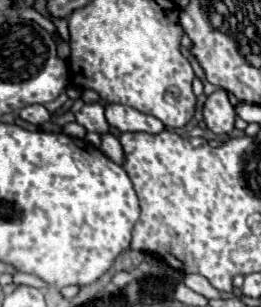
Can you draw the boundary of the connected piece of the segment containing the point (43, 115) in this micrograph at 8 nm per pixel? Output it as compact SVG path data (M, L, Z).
M28 105L20 111L20 117L28 123L34 123L34 125L40 125L40 123L46 123L50 121L50 113L44 105Z

